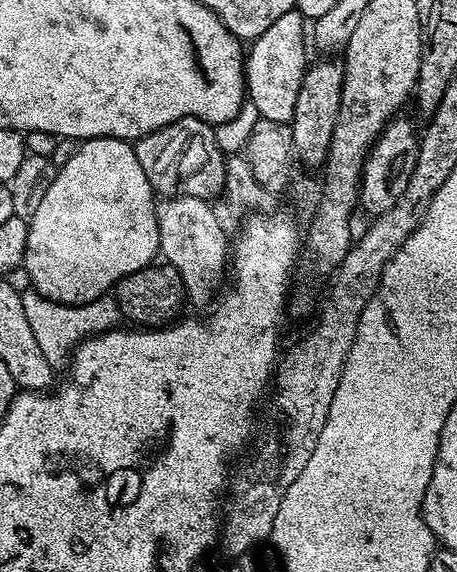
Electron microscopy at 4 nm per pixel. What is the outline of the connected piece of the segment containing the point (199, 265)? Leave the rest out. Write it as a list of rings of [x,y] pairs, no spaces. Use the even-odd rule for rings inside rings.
[[[165,197],[157,203],[160,256],[182,277],[188,296],[205,301],[227,277],[227,258],[231,253],[231,241],[219,227],[215,215],[218,210],[209,201],[198,197]]]

